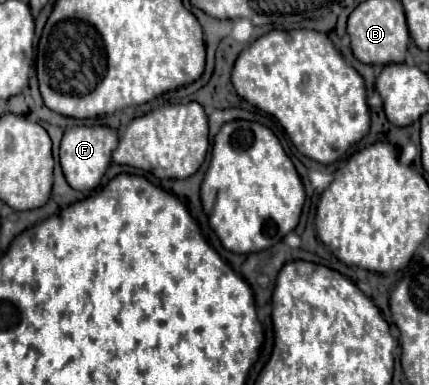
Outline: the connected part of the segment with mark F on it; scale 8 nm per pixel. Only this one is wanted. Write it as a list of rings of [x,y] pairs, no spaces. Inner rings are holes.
[[[93,125],[93,127],[71,127],[65,131],[59,157],[61,157],[61,167],[67,183],[77,189],[77,191],[89,191],[95,189],[101,183],[101,177],[105,175],[109,163],[111,163],[111,153],[117,149],[117,131],[105,125]]]

